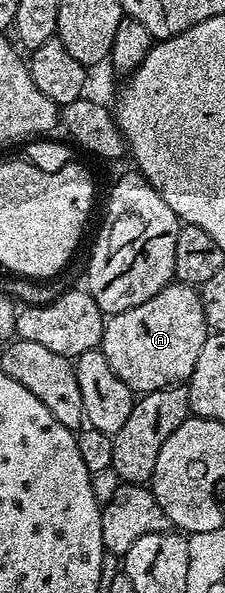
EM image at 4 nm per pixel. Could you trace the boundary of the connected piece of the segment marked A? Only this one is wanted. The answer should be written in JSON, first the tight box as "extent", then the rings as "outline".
{"extent":[101,282,209,394],"outline":[[[172,282],[153,294],[149,302],[141,302],[141,306],[133,306],[133,310],[108,315],[103,326],[101,351],[109,366],[113,366],[113,374],[117,374],[117,378],[121,378],[121,382],[125,382],[125,386],[129,386],[132,392],[142,394],[161,390],[169,384],[190,381],[193,366],[197,366],[201,346],[205,346],[208,335],[209,329],[199,292],[190,284]]]}

